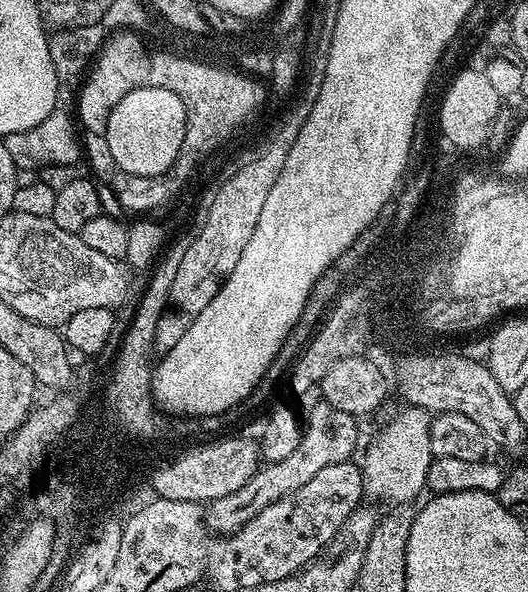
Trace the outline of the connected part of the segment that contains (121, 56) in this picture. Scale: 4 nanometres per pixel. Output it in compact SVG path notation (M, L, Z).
M122 31L120 35L113 34L101 48L94 66L89 70L79 91L81 108L77 120L86 133L105 134L108 117L112 109L128 95L142 87L142 80L147 75L146 59L142 59L142 51L147 44L139 34L132 31Z

